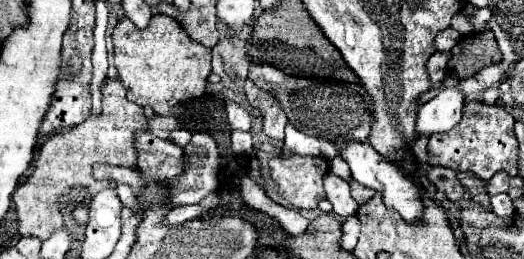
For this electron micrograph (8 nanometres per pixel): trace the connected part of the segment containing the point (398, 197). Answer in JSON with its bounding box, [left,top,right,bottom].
[340,141,424,225]

